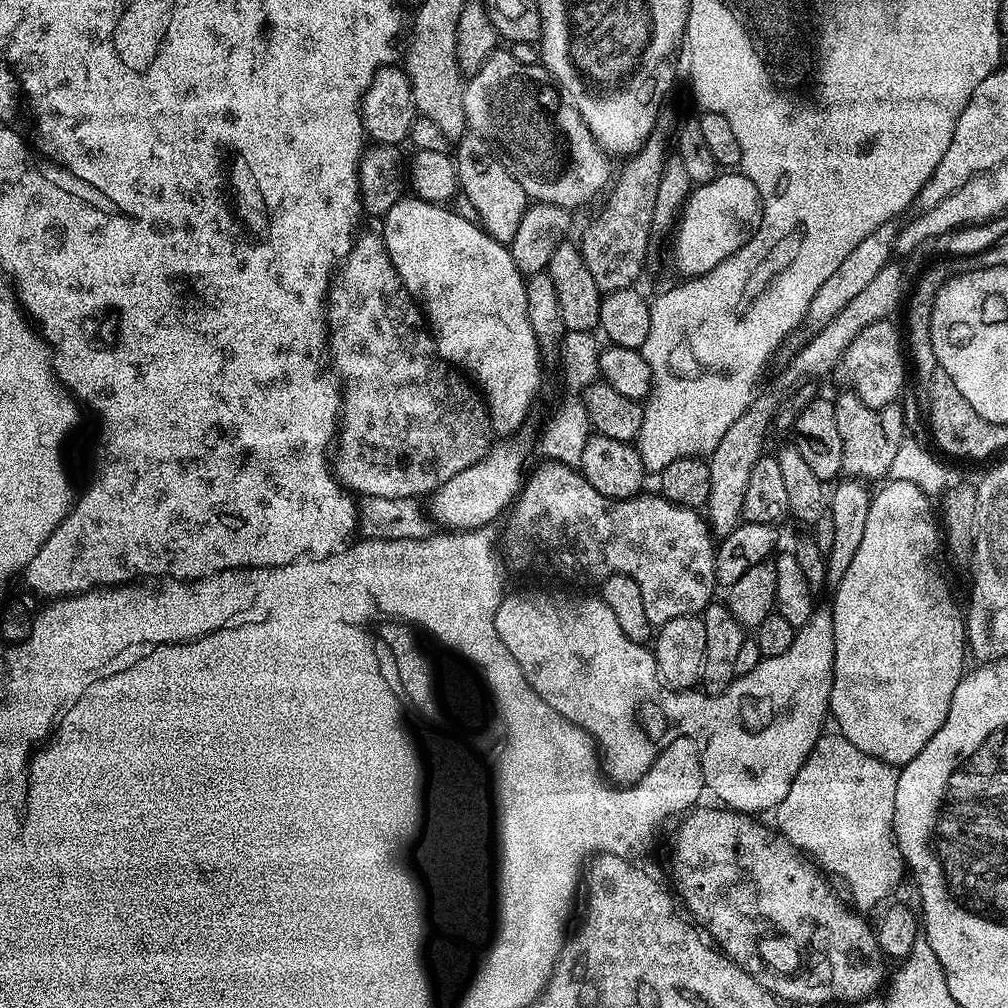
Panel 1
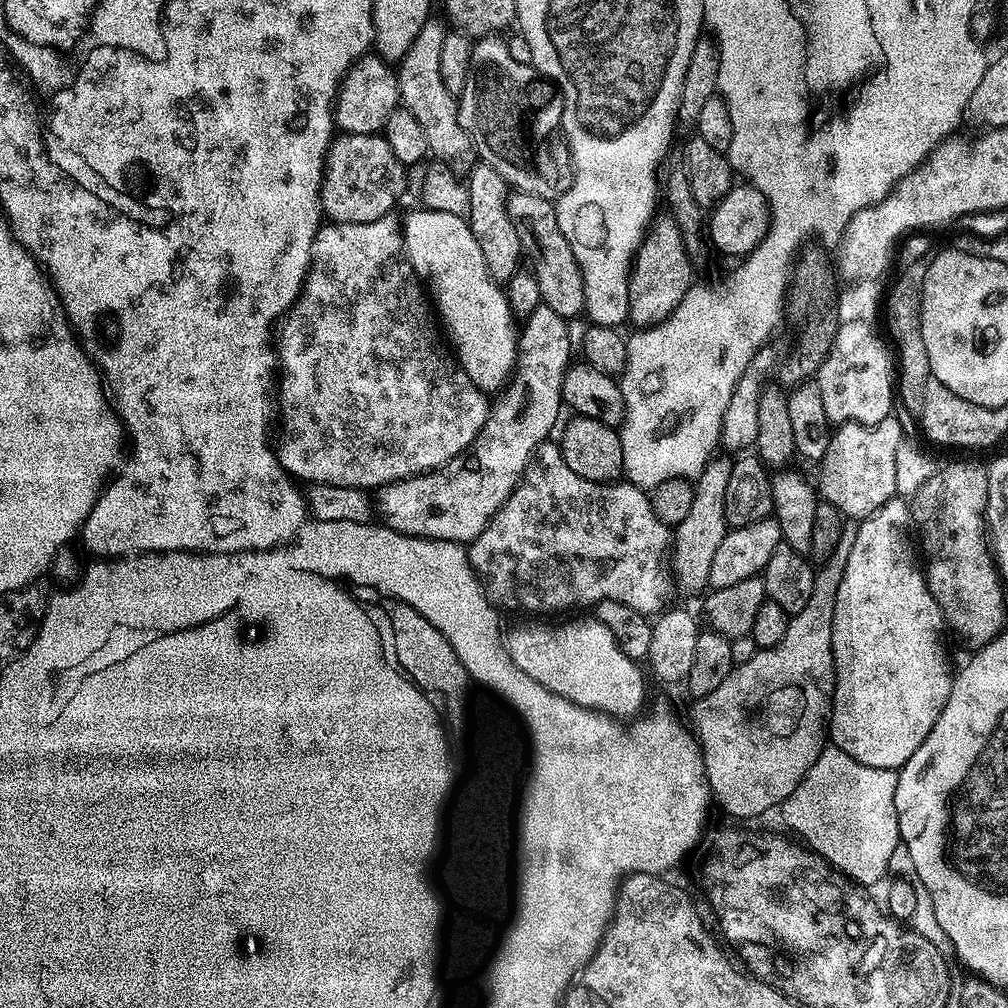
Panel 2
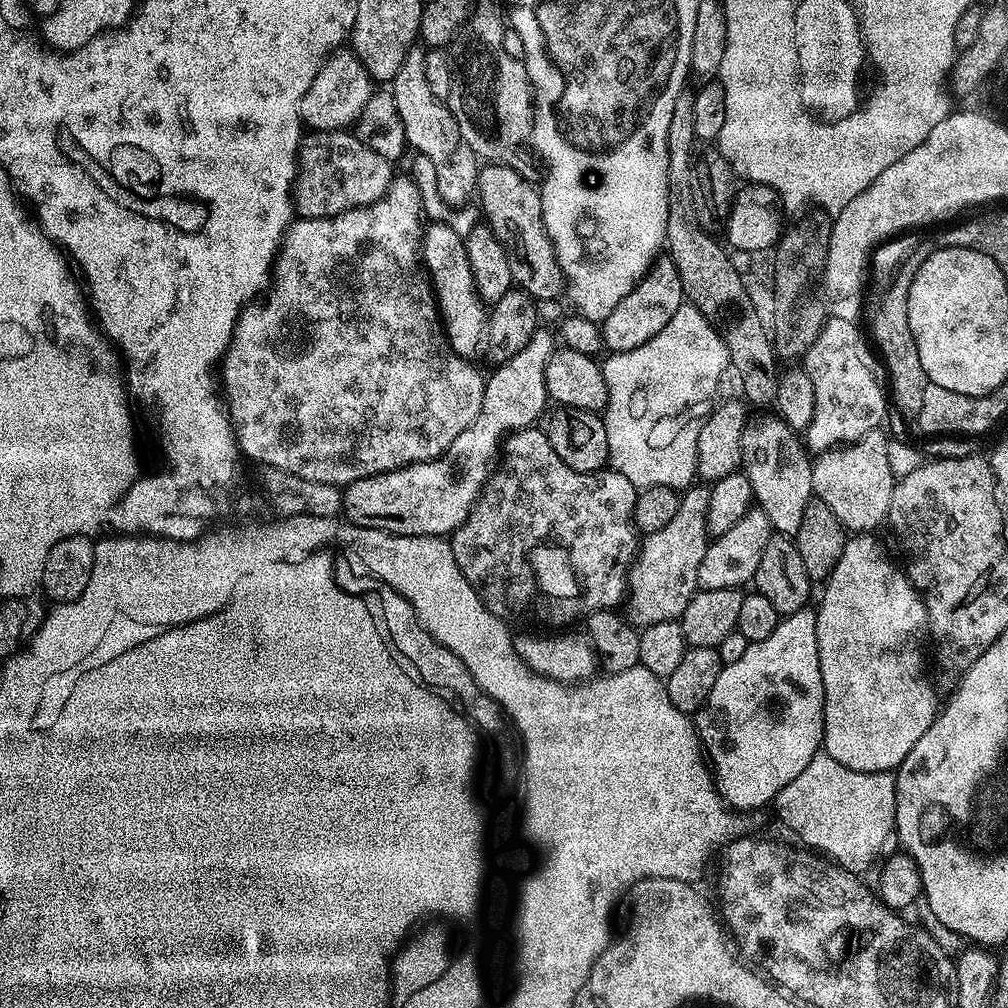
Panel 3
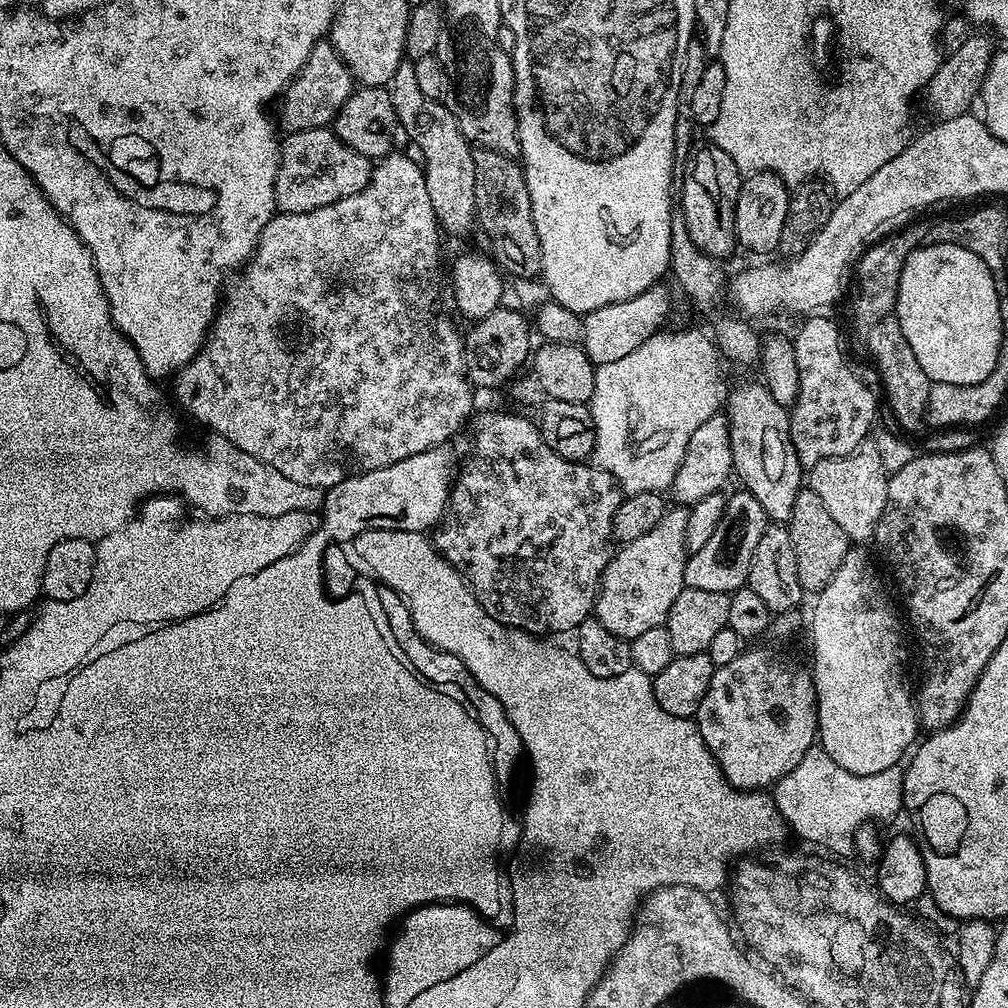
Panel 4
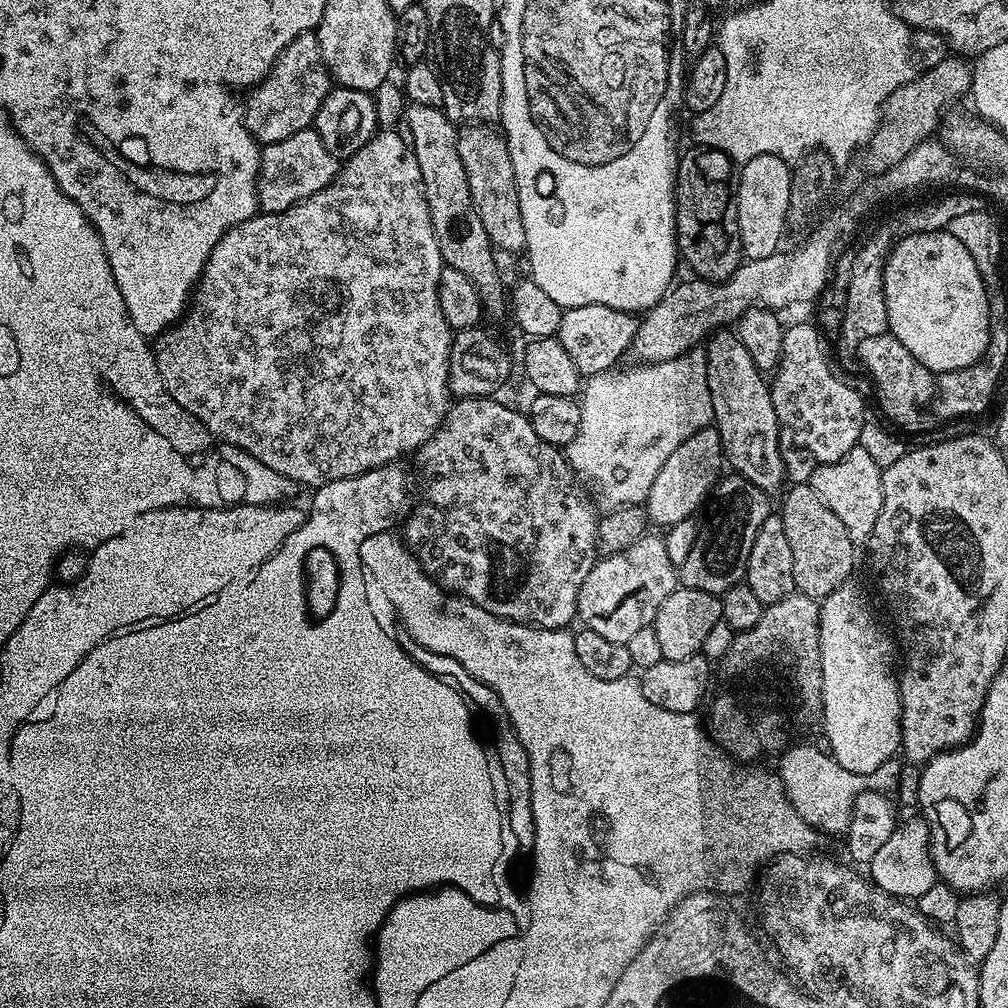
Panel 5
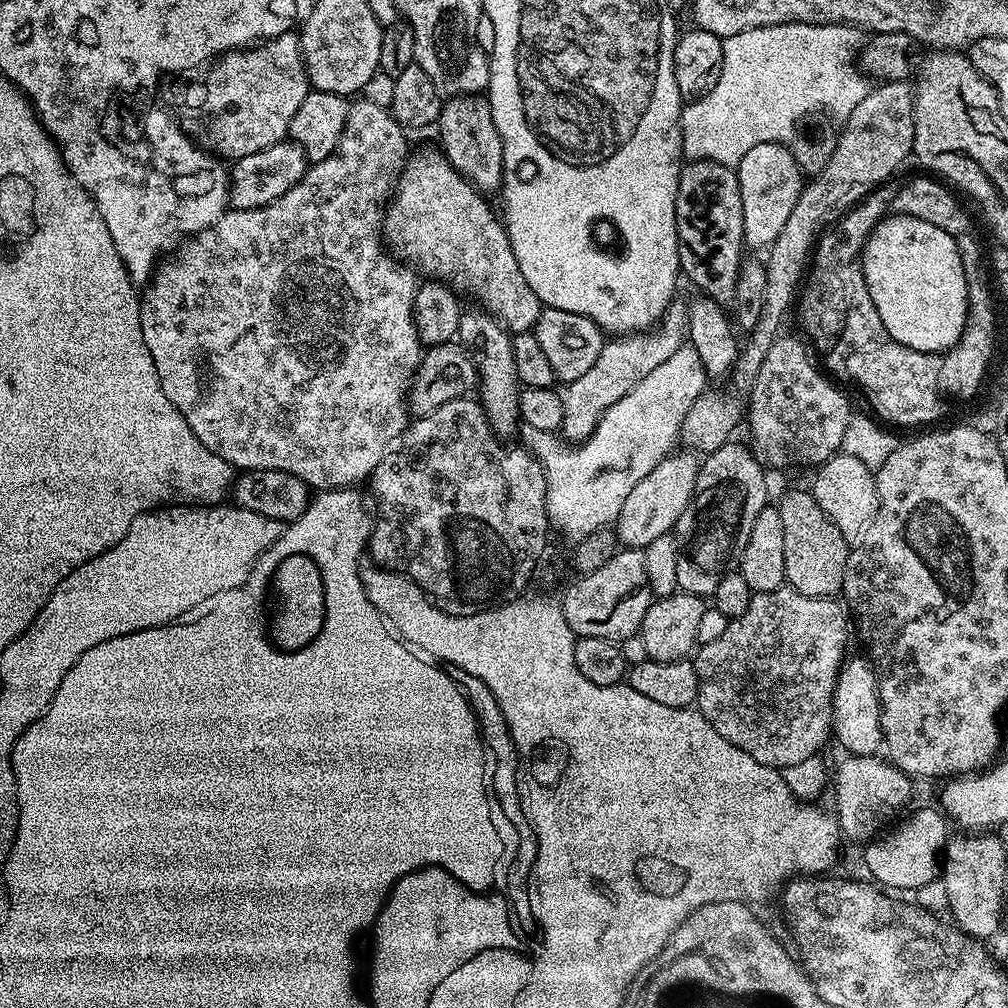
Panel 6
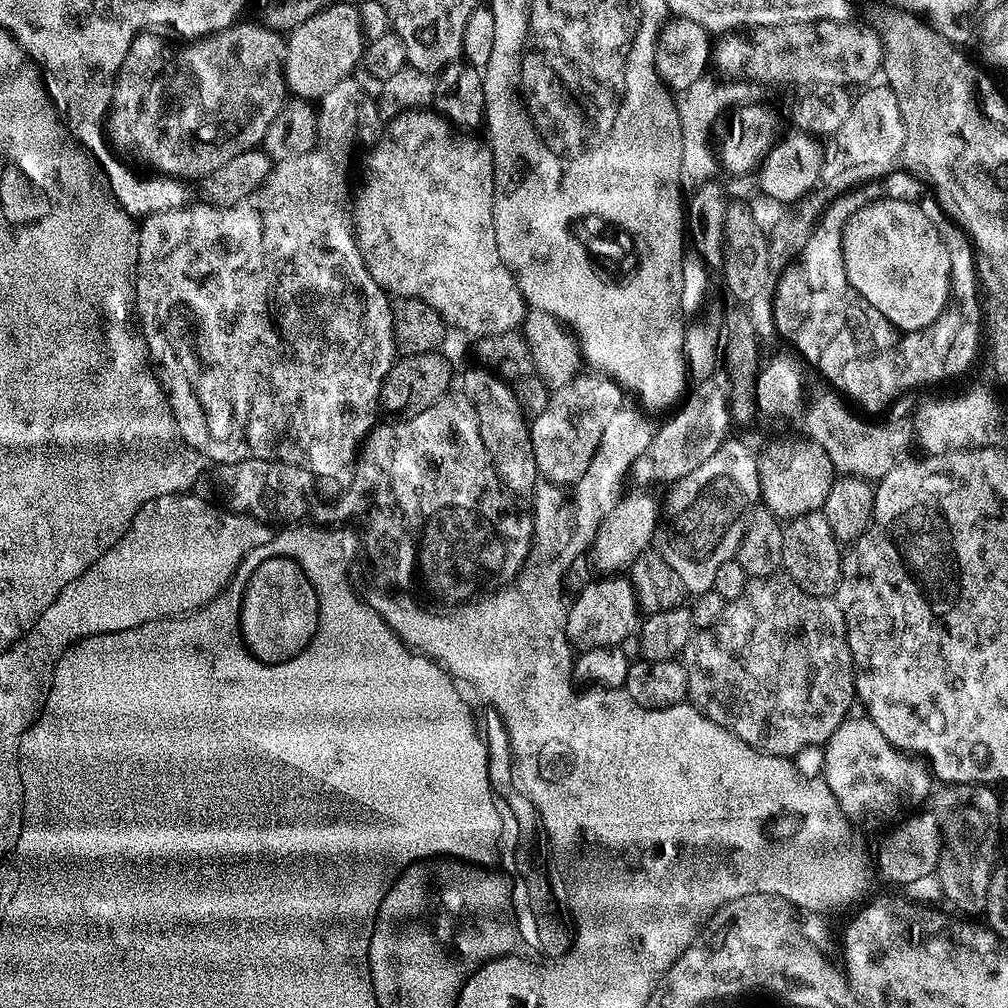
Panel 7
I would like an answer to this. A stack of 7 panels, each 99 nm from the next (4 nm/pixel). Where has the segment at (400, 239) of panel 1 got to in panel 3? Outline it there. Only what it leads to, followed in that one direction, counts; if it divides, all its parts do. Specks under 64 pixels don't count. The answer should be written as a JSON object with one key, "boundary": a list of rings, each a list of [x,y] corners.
{"boundary":[[[429,223],[422,232],[422,264],[426,269],[426,275],[436,293],[436,303],[440,310],[440,318],[444,326],[444,332],[448,335],[448,341],[452,349],[460,356],[474,358],[480,352],[480,347],[485,347],[486,333],[488,331],[489,313],[486,311],[485,301],[476,292],[474,274],[470,268],[470,258],[464,245],[464,236],[456,233],[448,224]]]}

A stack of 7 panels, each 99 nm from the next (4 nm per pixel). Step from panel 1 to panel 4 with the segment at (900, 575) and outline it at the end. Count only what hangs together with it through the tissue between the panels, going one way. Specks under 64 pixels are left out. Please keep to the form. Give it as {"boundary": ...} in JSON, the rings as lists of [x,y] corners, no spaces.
{"boundary":[[[849,547],[842,566],[838,566],[838,574],[834,574],[834,578],[830,578],[830,582],[815,597],[810,671],[816,687],[819,747],[830,754],[842,770],[865,776],[890,770],[890,766],[905,759],[906,753],[917,743],[918,717],[913,693],[910,688],[908,692],[908,684],[904,681],[904,659],[908,652],[904,649],[904,628],[900,625],[900,616],[892,609],[867,554],[860,548],[863,547]]]}

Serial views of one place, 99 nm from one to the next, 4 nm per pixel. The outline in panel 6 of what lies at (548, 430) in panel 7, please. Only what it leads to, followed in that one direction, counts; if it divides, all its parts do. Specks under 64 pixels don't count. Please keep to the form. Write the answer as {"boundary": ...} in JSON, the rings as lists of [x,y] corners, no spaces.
{"boundary":[[[680,298],[673,299],[667,310],[664,311],[664,317],[651,330],[637,332],[635,334],[624,334],[619,338],[612,338],[605,343],[602,354],[598,356],[598,362],[582,374],[574,382],[570,382],[563,389],[564,397],[564,423],[562,433],[564,432],[565,441],[583,442],[588,439],[588,435],[596,428],[596,423],[604,417],[606,410],[618,402],[650,370],[662,366],[666,358],[670,358],[675,352],[681,351],[686,344],[686,304],[680,301]]]}

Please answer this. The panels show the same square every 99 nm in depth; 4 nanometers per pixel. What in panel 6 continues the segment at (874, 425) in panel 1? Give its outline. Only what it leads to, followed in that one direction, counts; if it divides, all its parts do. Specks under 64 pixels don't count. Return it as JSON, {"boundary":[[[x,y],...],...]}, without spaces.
{"boundary":[[[837,454],[819,465],[814,473],[816,477],[810,485],[812,497],[816,499],[818,506],[822,506],[826,518],[830,518],[830,522],[834,522],[838,530],[842,530],[842,538],[846,538],[849,546],[859,544],[880,505],[874,472],[858,458]]]}

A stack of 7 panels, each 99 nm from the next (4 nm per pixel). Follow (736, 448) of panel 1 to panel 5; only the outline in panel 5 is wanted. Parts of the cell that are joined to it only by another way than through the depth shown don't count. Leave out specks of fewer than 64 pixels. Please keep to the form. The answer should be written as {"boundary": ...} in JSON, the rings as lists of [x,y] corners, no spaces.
{"boundary":[[[645,534],[634,542],[634,546],[626,546],[626,550],[613,556],[604,556],[593,564],[590,574],[586,574],[586,582],[582,582],[578,590],[576,615],[583,627],[594,630],[594,634],[602,634],[602,638],[610,642],[626,645],[637,630],[652,627],[658,606],[662,606],[662,602],[666,602],[666,598],[670,598],[672,591],[678,587],[678,568],[666,554],[663,535],[652,535]]]}

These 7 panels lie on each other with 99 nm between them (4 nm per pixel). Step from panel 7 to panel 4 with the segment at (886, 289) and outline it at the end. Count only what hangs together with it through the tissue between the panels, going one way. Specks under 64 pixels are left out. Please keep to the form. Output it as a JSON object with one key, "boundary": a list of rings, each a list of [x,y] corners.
{"boundary":[[[921,243],[904,259],[896,283],[894,315],[898,326],[902,326],[902,334],[906,334],[906,342],[910,342],[914,358],[918,358],[918,366],[926,370],[933,384],[953,383],[966,387],[982,382],[996,369],[1002,338],[1006,334],[1002,326],[1000,295],[990,266],[970,250],[956,244]]]}

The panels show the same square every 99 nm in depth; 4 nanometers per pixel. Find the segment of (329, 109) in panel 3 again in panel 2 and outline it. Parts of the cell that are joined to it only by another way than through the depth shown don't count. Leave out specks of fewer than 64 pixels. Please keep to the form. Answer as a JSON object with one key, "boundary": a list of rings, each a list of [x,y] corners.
{"boundary":[[[365,54],[344,75],[334,102],[334,120],[341,133],[370,135],[383,131],[394,109],[399,107],[400,84],[397,71],[383,57]]]}

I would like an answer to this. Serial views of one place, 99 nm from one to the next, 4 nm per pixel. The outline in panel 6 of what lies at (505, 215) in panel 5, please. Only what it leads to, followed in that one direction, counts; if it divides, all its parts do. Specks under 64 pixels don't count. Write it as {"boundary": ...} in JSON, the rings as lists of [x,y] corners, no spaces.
{"boundary":[[[483,95],[454,96],[443,101],[440,109],[438,129],[440,128],[439,151],[479,192],[499,193],[504,186],[504,159],[502,158],[502,138],[498,134],[498,126],[494,126],[494,118],[490,114],[490,106]]]}

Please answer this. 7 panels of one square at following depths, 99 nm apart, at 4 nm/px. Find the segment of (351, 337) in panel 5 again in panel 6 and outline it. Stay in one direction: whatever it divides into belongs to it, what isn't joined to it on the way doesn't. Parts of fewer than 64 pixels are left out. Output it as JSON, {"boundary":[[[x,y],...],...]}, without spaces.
{"boundary":[[[356,98],[349,103],[344,133],[330,158],[312,164],[304,177],[276,201],[256,209],[226,210],[208,228],[185,239],[172,254],[176,256],[169,255],[163,262],[157,263],[140,301],[142,334],[146,338],[146,350],[150,350],[154,358],[162,390],[166,390],[166,398],[178,406],[198,442],[231,464],[233,469],[289,472],[312,490],[360,486],[363,480],[365,483],[371,477],[408,428],[412,376],[422,355],[420,335],[412,317],[418,289],[417,273],[389,255],[382,243],[386,201],[404,173],[410,155],[408,140],[404,137],[407,136],[406,130],[385,105],[383,108],[372,100],[360,99],[364,98]]]}

